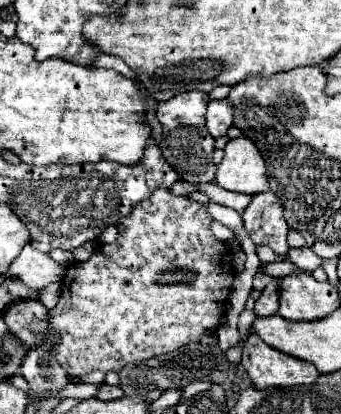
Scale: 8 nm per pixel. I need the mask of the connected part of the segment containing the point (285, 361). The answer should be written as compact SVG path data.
M253 334L243 344L241 364L257 390L313 384L319 378L319 372L311 362L303 362L269 348L259 336Z

